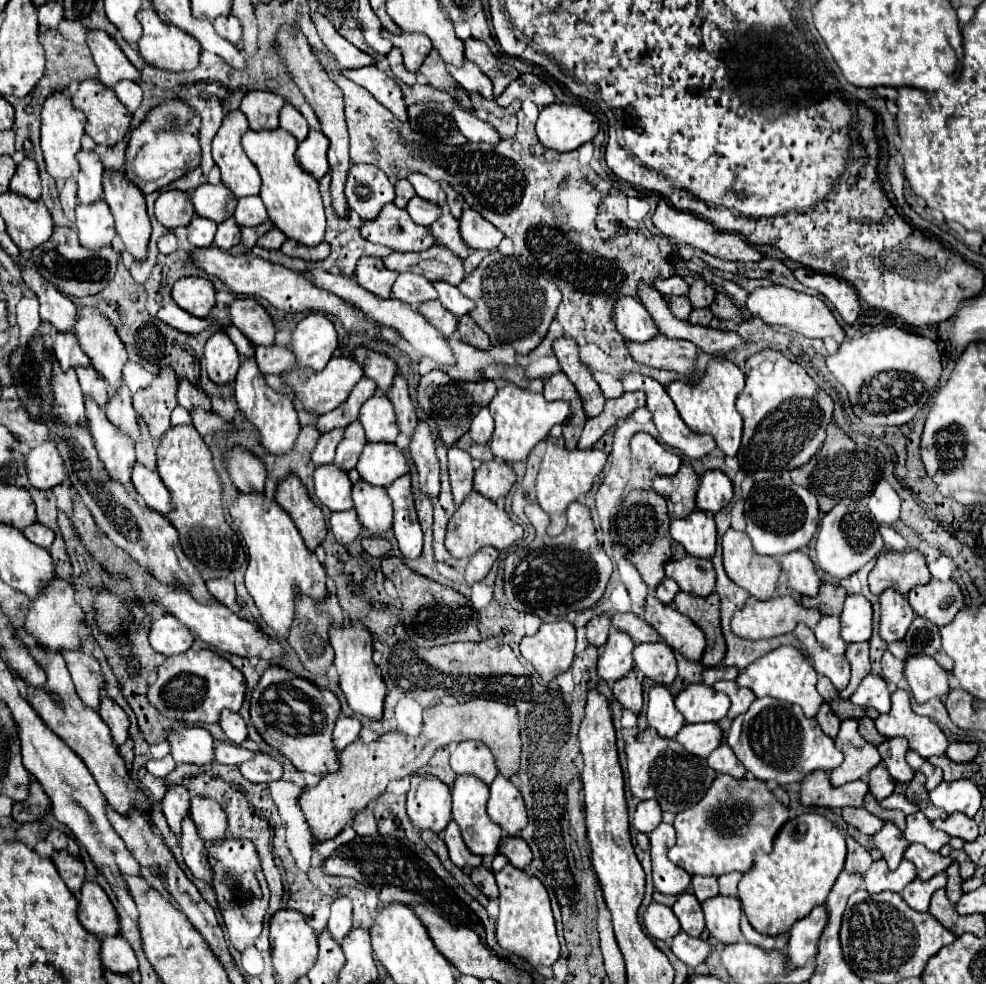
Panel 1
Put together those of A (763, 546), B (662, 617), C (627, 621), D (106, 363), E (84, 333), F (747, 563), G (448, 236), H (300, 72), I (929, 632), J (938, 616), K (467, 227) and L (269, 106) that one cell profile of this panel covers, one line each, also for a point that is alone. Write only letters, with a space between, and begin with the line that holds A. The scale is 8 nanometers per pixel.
A
B
C
D E
F
G
H
I
J
K
L

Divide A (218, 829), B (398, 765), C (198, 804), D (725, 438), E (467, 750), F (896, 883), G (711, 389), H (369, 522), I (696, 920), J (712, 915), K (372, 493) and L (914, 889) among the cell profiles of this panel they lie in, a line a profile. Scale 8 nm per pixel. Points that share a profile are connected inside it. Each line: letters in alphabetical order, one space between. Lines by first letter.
A C
B
D G
E
F
H K
I
J
L

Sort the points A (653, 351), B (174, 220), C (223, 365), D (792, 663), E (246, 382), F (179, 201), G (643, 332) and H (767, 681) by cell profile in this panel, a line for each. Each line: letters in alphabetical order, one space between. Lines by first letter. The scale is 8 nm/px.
A
B F
C
D H
E
G

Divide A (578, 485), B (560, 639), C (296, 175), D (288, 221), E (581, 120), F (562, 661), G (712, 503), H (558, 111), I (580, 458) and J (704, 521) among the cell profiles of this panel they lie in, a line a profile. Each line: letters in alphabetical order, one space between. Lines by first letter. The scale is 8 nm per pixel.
A I
B F
C D
E H
G
J

